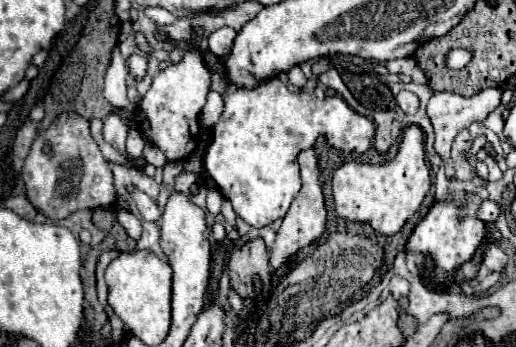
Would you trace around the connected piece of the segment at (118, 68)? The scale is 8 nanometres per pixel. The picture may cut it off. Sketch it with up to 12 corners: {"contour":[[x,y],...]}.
{"contour":[[120,48],[112,52],[104,96],[120,110],[134,112],[126,96],[128,68]]}

